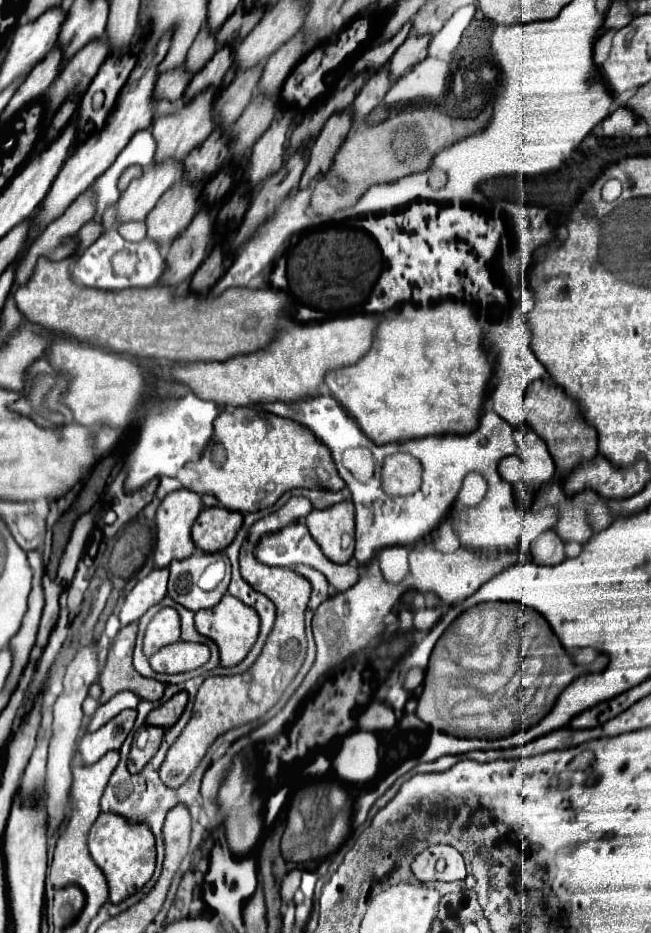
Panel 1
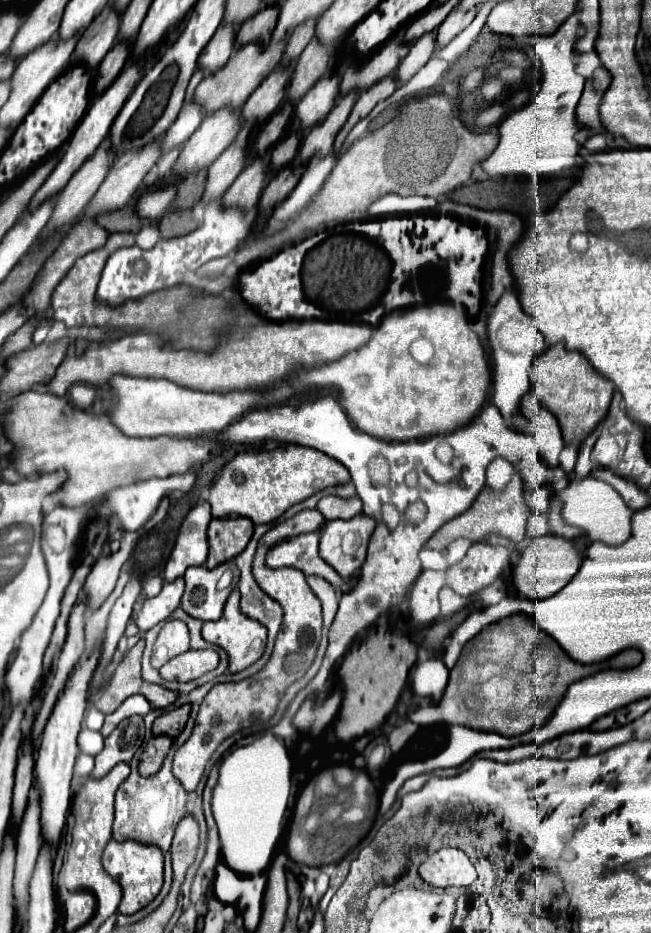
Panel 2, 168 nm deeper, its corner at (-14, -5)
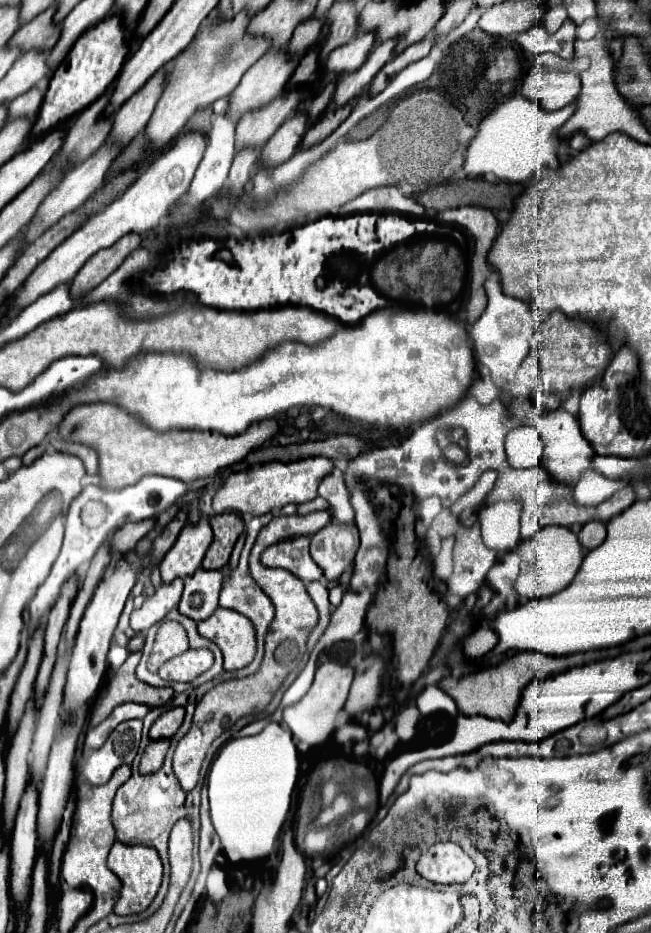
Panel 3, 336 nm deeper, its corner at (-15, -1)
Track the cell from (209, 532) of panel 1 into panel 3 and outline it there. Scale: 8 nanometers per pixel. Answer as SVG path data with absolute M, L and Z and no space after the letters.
M220 513L220 515L210 517L210 527L214 531L214 541L210 549L206 551L202 567L222 569L226 567L238 537L244 533L244 521L236 513Z

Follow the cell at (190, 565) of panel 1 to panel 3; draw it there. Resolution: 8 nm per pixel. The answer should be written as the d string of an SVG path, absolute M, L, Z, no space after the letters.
M198 569L194 575L184 577L184 593L178 611L194 621L208 619L218 609L218 595L224 583L224 573L220 569L208 571Z

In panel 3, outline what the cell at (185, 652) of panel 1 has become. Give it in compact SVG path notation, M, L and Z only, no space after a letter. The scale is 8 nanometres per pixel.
M188 649L186 653L174 657L172 661L166 661L158 675L168 681L184 681L190 683L194 677L208 671L214 663L214 655L208 649Z

